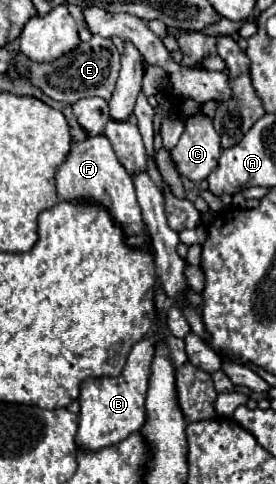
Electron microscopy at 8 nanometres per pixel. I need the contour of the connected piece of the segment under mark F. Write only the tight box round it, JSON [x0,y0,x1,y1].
[56,136,148,246]

